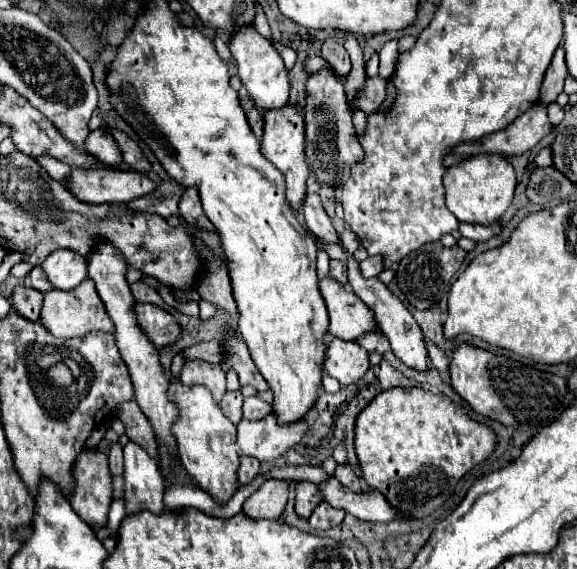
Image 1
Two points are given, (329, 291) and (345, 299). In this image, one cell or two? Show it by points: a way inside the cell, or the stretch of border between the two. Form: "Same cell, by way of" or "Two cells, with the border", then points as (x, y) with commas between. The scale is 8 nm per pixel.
Same cell, by way of (335, 298)

